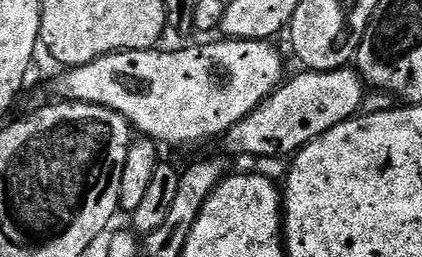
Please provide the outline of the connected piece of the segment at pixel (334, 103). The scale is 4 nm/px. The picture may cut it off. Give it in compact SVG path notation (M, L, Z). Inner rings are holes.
M355 68L300 72L304 73L297 77L289 76L249 117L243 117L234 128L228 130L226 142L230 152L288 159L338 123L349 121L361 112L366 82Z

